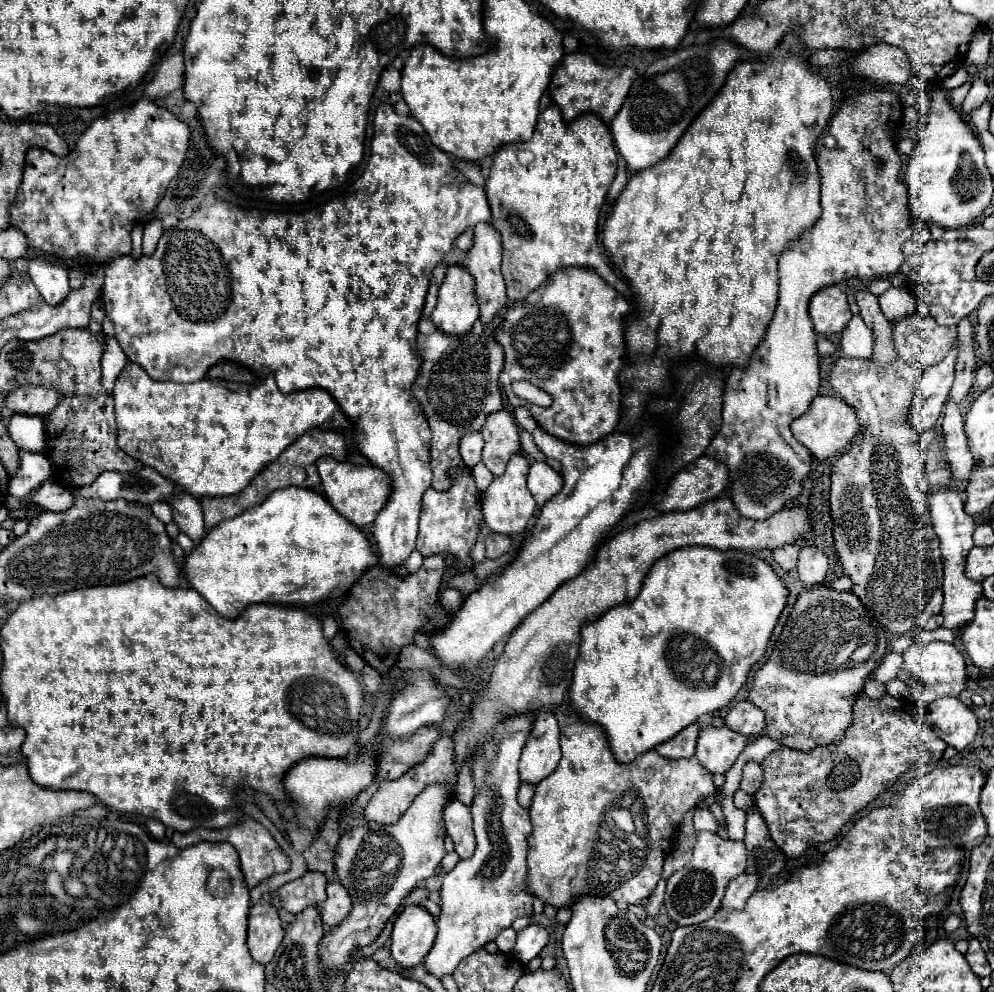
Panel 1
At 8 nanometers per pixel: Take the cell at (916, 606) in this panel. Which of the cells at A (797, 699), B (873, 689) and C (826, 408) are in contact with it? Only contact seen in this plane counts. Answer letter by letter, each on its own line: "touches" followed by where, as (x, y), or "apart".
A: touches (869, 612)
B: apart
C: touches (856, 418)

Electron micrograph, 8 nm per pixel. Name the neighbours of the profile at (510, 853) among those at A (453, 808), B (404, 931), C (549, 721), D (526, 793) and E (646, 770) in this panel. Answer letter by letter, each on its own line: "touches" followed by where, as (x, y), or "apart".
A: touches (473, 833)
B: touches (434, 940)
C: touches (523, 748)
D: touches (517, 800)
E: touches (526, 855)

